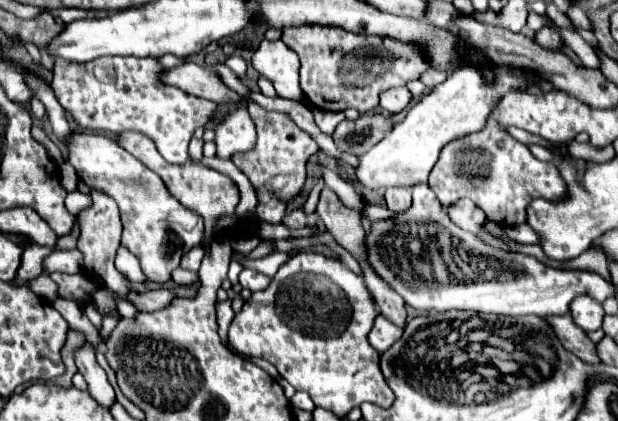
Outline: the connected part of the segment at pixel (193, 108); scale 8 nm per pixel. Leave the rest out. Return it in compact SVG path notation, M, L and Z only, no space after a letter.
M54 57L54 71L56 81L52 81L52 89L56 91L56 99L82 129L102 131L112 137L122 131L138 131L150 137L160 155L170 163L188 161L192 133L204 127L216 113L216 103L162 85L160 73L164 67L154 57L98 57L86 65L74 65L74 61Z

